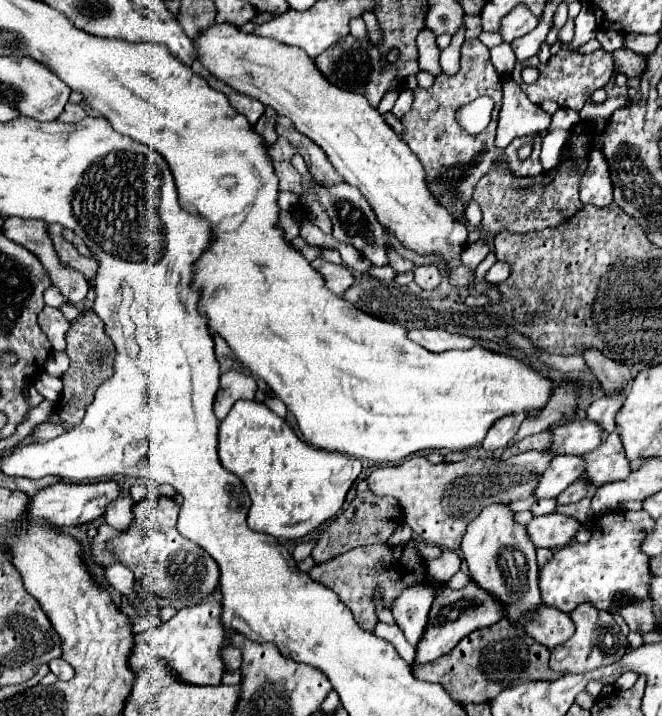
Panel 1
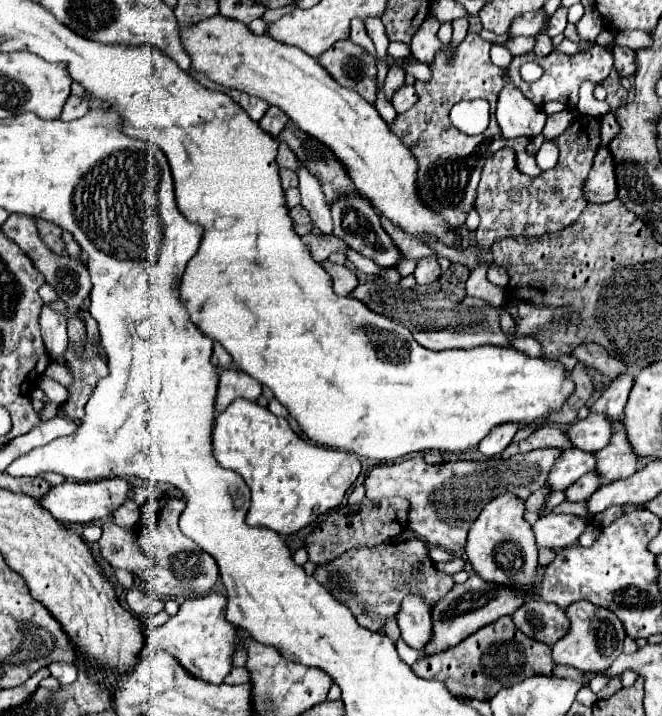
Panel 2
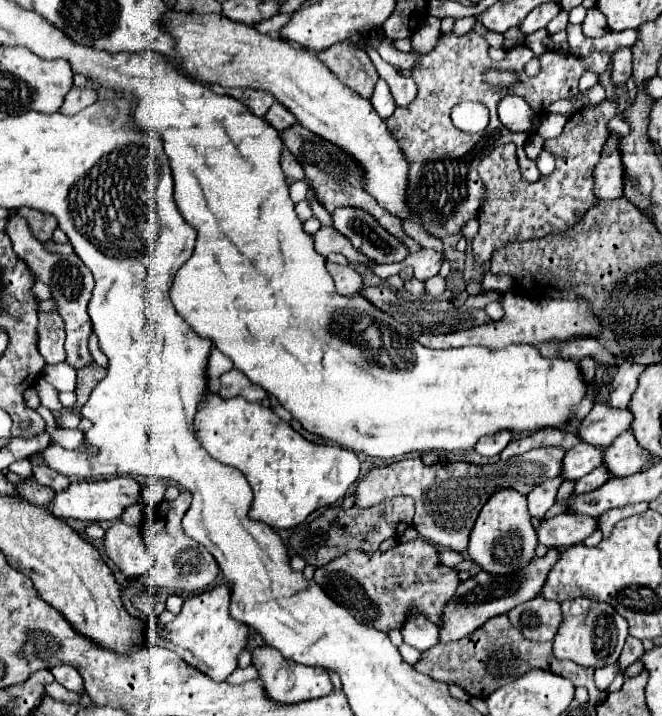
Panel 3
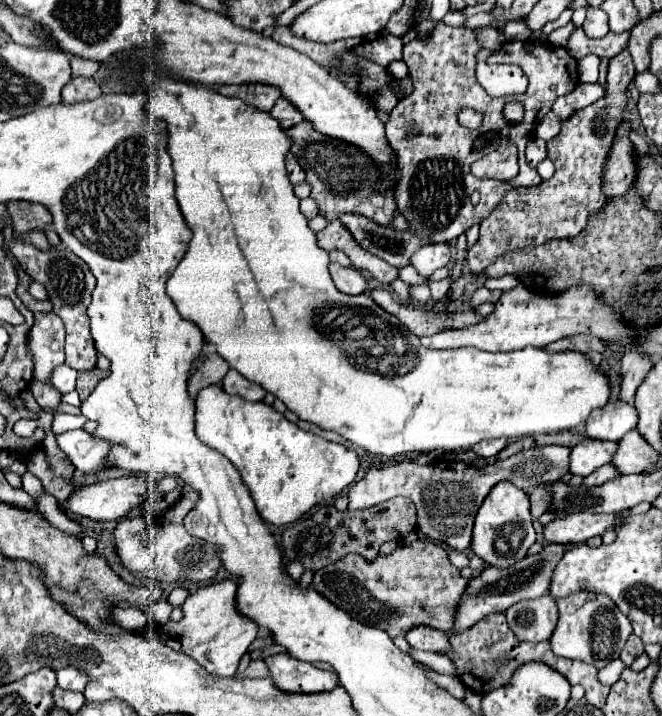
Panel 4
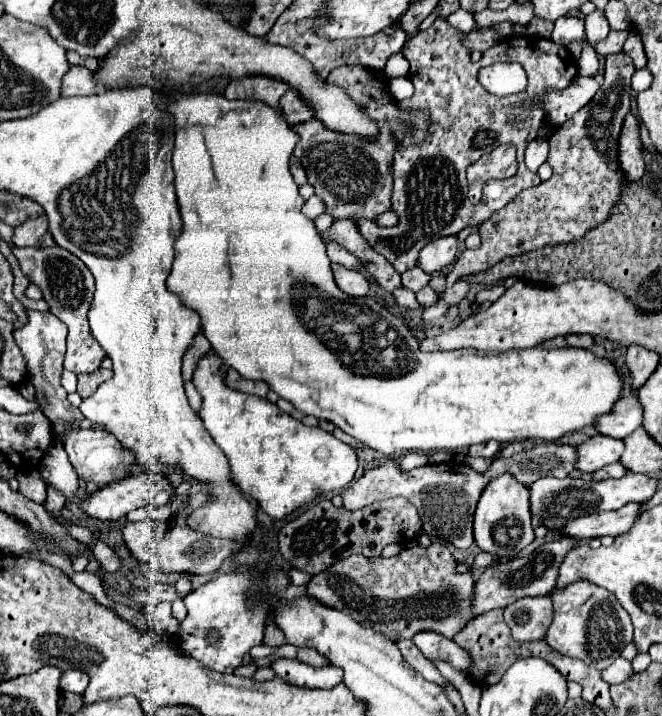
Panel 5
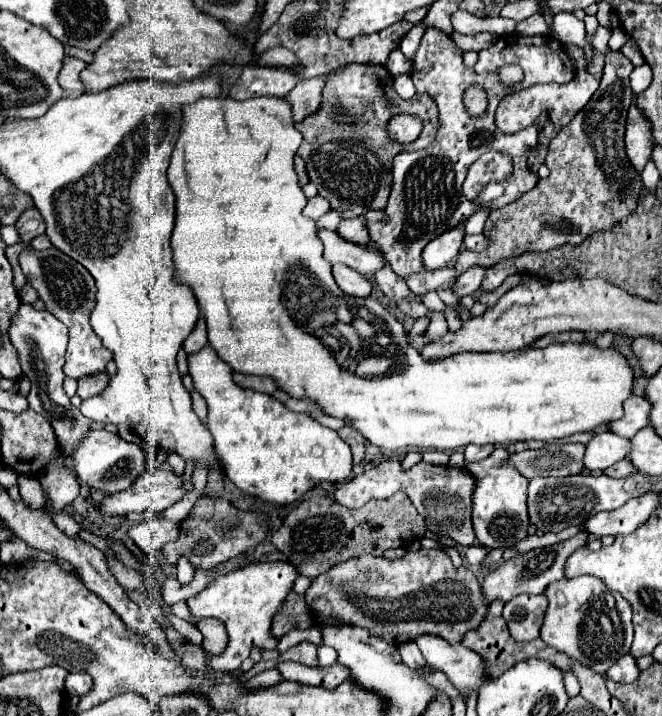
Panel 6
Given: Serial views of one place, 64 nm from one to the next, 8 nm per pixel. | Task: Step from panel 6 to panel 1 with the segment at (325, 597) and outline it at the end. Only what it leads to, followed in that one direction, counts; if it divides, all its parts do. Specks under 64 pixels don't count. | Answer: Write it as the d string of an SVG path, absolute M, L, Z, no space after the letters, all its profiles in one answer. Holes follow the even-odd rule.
M410 540L408 544L402 546L362 546L362 548L352 548L342 556L336 556L334 560L328 560L324 564L316 564L310 572L310 578L320 582L322 586L334 590L340 600L352 610L354 620L364 628L364 630L374 630L378 624L376 616L376 600L374 594L378 592L382 596L382 602L386 608L392 608L392 600L400 596L404 588L410 588L412 584L428 584L428 588L434 590L434 596L438 596L446 584L432 582L426 574L424 568L424 558L420 556L416 548L416 540Z

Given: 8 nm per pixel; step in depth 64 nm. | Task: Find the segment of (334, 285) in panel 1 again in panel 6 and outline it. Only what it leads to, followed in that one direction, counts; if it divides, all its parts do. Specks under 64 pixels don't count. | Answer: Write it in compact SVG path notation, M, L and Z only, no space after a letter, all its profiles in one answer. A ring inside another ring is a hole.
M336 264L332 268L332 274L344 294L356 296L356 298L366 298L370 294L370 282L362 274L358 274L356 270L352 270L344 264Z

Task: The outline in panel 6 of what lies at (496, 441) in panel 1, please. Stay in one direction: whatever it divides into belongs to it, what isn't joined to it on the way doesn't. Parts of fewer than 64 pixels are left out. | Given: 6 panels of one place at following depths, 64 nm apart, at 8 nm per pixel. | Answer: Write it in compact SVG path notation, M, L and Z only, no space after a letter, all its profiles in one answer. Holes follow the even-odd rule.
M470 444L470 446L466 446L466 450L464 450L464 458L466 458L466 462L478 462L478 460L484 460L486 456L490 456L492 450L494 450L492 444L486 444L486 446Z

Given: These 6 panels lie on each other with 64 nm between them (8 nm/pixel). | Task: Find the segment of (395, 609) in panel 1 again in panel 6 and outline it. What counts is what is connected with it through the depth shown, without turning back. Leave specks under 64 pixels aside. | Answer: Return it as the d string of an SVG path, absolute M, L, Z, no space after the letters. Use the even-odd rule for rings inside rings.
M418 636L416 644L420 646L424 660L432 668L444 672L464 700L488 680L480 656L462 644L448 644L446 640L440 640L440 636Z

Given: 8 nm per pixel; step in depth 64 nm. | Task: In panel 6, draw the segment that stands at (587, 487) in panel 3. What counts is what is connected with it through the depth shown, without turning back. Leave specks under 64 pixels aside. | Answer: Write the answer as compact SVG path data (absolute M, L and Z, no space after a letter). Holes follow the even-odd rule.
M624 458L624 460L616 462L614 466L606 468L604 474L606 474L606 476L612 476L612 478L624 478L624 476L628 476L628 474L636 474L636 468L632 468L630 460Z

